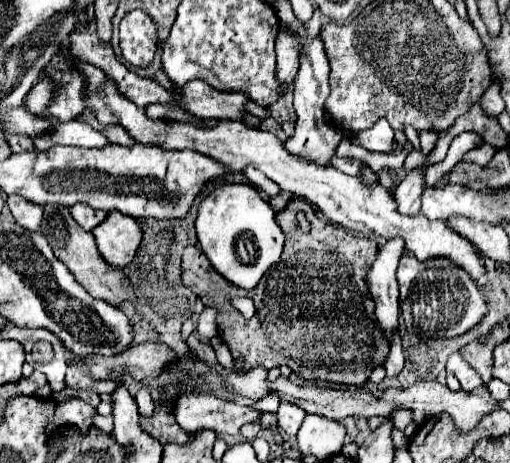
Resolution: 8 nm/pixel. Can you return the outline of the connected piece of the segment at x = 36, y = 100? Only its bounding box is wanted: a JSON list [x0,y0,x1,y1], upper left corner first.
[25,78,51,116]

